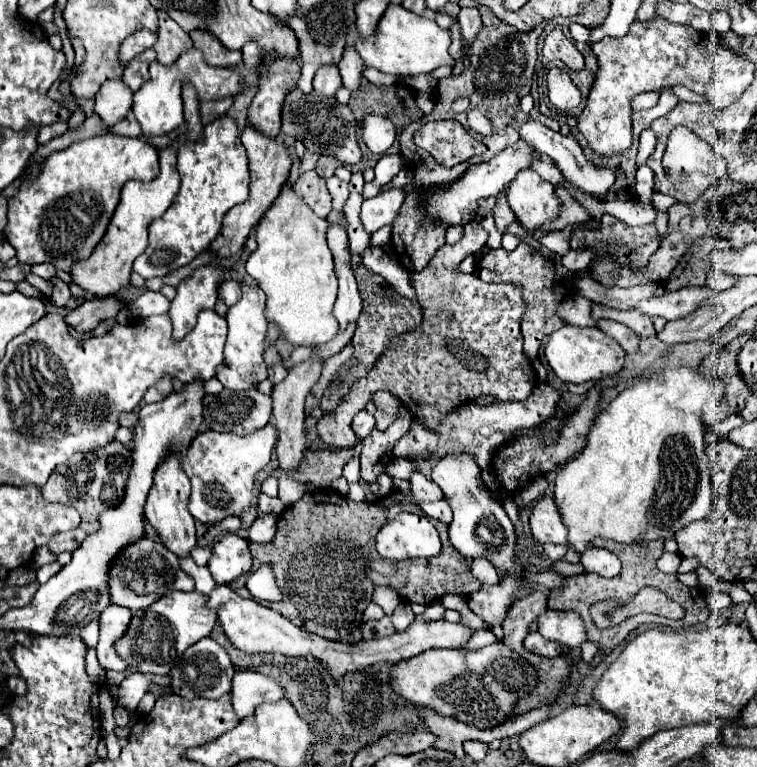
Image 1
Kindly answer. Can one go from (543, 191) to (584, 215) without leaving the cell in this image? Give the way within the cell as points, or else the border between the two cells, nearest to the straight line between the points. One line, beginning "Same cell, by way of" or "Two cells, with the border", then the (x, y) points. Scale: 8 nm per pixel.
Two cells, with the border (537, 230), (537, 228), (540, 227), (540, 225), (543, 225), (545, 222), (555, 219), (559, 215), (559, 199), (556, 197), (555, 194), (555, 186)

